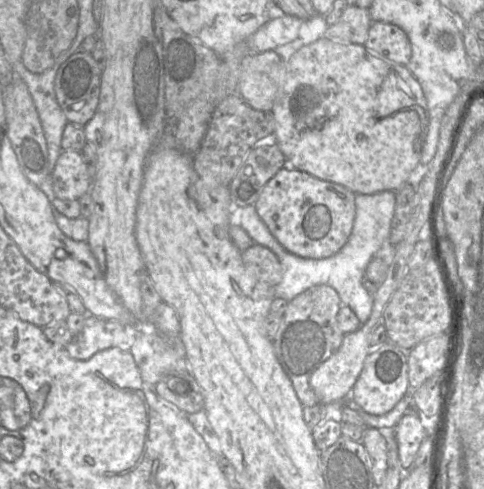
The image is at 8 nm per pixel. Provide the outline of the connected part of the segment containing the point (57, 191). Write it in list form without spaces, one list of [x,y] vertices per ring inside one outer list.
[[[63,150],[52,171],[53,191],[56,198],[78,200],[89,192],[91,173],[78,151]]]

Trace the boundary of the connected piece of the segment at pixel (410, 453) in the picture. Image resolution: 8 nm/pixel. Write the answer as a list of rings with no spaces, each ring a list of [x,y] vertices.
[[[405,414],[394,428],[400,464],[407,469],[414,463],[416,453],[427,431],[418,414]]]

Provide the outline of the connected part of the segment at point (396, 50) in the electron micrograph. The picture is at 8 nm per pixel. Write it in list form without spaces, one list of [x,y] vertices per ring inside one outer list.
[[[372,21],[364,46],[381,58],[404,66],[410,61],[412,54],[407,34],[388,22]]]

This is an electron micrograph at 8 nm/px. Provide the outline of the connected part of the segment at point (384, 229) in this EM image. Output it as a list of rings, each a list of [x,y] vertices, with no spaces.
[[[382,191],[369,195],[355,194],[355,219],[347,242],[336,254],[322,259],[304,258],[287,251],[259,217],[254,204],[243,207],[240,226],[254,243],[269,248],[278,257],[283,269],[283,277],[274,287],[276,297],[290,301],[312,286],[329,285],[336,290],[342,303],[355,313],[361,324],[364,324],[368,321],[374,304],[373,295],[363,285],[365,270],[383,244],[389,242],[395,202],[394,191]]]

